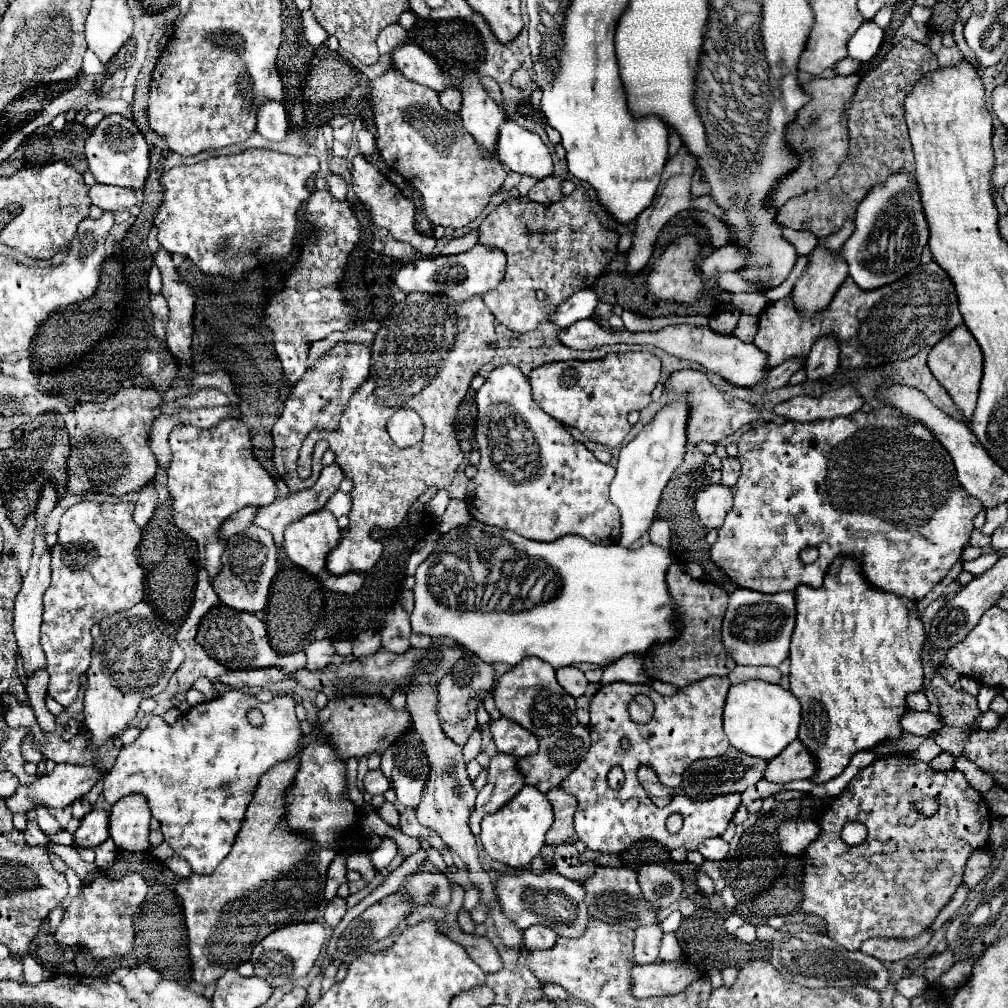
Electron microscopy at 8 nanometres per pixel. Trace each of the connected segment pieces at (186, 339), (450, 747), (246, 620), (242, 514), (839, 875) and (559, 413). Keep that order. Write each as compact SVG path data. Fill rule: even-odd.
M157 250L155 266L163 276L163 290L161 294L167 298L169 304L169 322L167 322L167 344L169 350L181 360L183 364L191 364L191 332L193 332L193 306L195 294L187 284L181 284L177 278L177 270L173 266L171 254L167 250Z
M417 686L417 688L409 690L407 708L413 716L415 728L425 744L425 752L427 752L429 764L431 764L429 780L427 780L427 786L423 790L421 804L417 808L417 818L423 826L437 832L443 838L443 842L449 846L449 850L455 850L461 856L461 860L467 864L467 872L469 872L473 886L477 886L481 890L481 902L485 902L489 906L489 910L493 910L493 922L495 922L497 932L499 932L501 940L505 942L505 946L509 946L509 948L523 946L523 932L519 932L519 928L515 928L515 924L509 918L505 918L505 914L499 910L489 874L477 858L477 854L479 854L477 842L475 842L475 836L471 836L471 830L467 828L467 816L471 816L471 808L475 804L477 790L471 786L471 778L467 776L467 764L463 762L463 754L461 754L463 748L453 744L443 734L435 706L437 706L437 688L435 686Z
M219 604L203 616L197 632L197 644L219 664L223 664L229 670L235 668L261 668L261 666L293 666L293 660L299 660L299 652L279 656L267 640L265 622L251 612L235 612L233 608L227 608L225 604Z
M247 506L247 508L241 508L239 512L235 512L231 518L227 518L223 522L223 528L219 528L219 540L227 540L231 538L233 534L245 530L251 522L253 522L253 516L255 516L255 506Z
M897 752L897 754L889 754L889 756L879 756L871 766L859 770L859 774L845 786L845 790L831 798L829 804L817 814L817 824L819 824L819 838L815 842L811 842L807 846L807 850L803 852L803 872L799 876L799 884L801 884L801 892L803 892L803 902L801 900L801 892L793 892L795 888L775 888L775 896L763 896L763 906L761 906L761 912L763 916L759 916L759 924L765 924L769 916L787 916L795 910L799 910L799 904L801 904L801 910L803 912L809 912L809 914L815 914L819 918L825 920L825 926L827 926L827 936L831 940L835 940L837 944L841 944L843 948L847 950L859 950L861 942L869 940L869 938L915 938L919 934L923 934L931 924L933 920L937 918L937 914L941 912L941 908L951 900L955 888L963 882L963 870L965 870L965 862L969 858L969 854L977 848L983 848L987 846L987 832L991 828L991 810L985 802L983 796L979 796L979 792L975 792L975 788L971 788L971 784L967 784L963 772L959 770L945 770L945 772L939 772L939 770L933 770L931 764L923 762L923 760L917 760L917 758L911 758L907 752ZM923 796L935 796L939 800L939 810L933 814L933 816L923 816L915 802L917 798L923 798ZM851 822L861 822L867 826L867 838L865 842L857 844L857 846L849 846L841 840L841 830L845 824Z
M625 352L625 354L607 354L601 360L567 360L567 362L549 362L535 370L531 370L529 382L533 388L533 400L551 416L555 416L563 426L577 428L591 442L605 444L609 448L619 446L623 438L629 434L631 424L627 422L627 414L631 410L643 410L651 404L651 392L659 382L661 360L651 352Z

